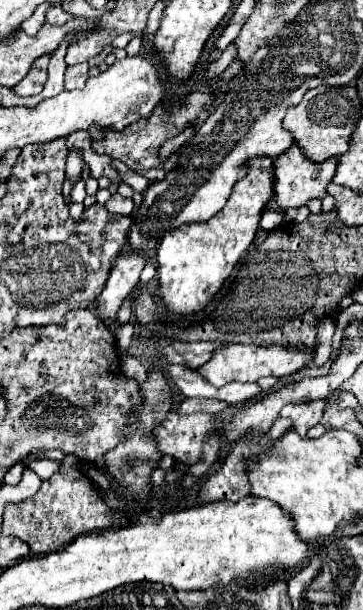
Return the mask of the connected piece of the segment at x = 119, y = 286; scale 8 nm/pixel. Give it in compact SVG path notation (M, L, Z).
M123 251L107 279L107 285L103 293L97 297L97 315L105 319L115 319L117 309L125 301L125 297L131 293L131 289L139 283L141 269L145 267L147 259L143 253L129 253Z

